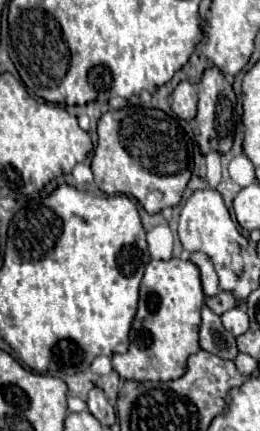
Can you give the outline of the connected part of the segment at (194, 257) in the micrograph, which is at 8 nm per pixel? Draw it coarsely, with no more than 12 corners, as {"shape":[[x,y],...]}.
{"shape":[[192,252],[204,296],[218,294],[218,276],[204,252]]}

